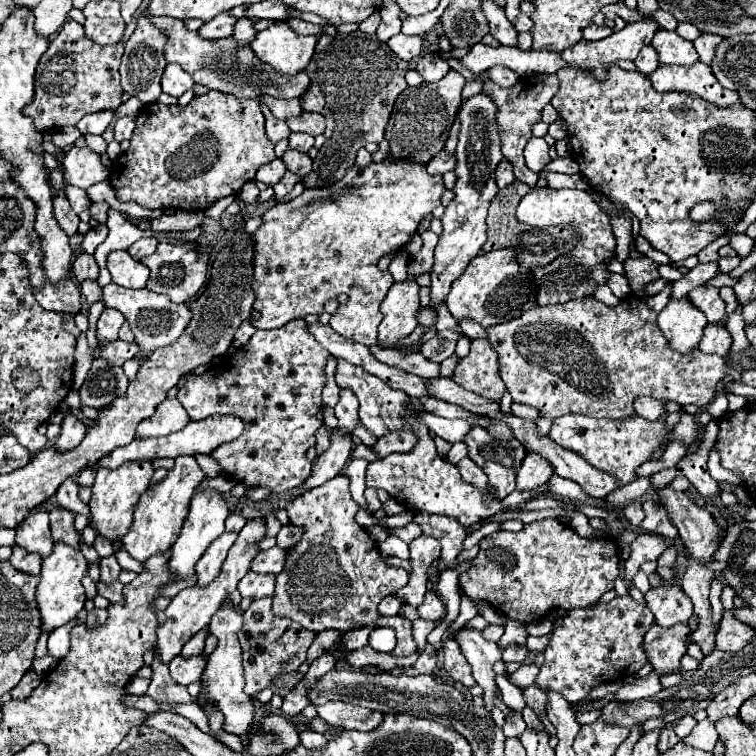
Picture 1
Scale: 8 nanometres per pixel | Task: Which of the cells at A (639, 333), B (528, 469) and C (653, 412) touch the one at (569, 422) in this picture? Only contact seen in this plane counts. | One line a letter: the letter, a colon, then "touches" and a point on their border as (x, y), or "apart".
A: touches (593, 417)
B: apart
C: touches (648, 419)

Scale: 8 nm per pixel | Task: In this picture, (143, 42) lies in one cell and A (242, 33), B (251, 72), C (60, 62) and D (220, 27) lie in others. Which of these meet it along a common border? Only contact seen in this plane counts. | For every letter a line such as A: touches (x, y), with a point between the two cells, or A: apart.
A: apart
B: touches (163, 32)
C: touches (119, 67)
D: apart

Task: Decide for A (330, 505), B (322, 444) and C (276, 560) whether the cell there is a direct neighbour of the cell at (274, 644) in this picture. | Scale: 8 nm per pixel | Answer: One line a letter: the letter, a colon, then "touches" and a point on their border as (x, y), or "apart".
A: touches (289, 618)
B: apart
C: apart

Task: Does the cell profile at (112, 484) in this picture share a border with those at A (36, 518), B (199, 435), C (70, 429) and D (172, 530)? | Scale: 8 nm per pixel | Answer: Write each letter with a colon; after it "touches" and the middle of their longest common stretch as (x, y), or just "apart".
A: apart
B: touches (123, 465)
C: apart
D: touches (134, 512)

